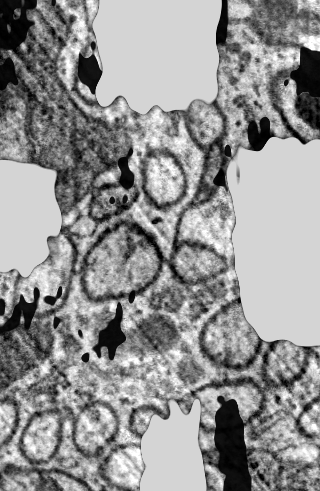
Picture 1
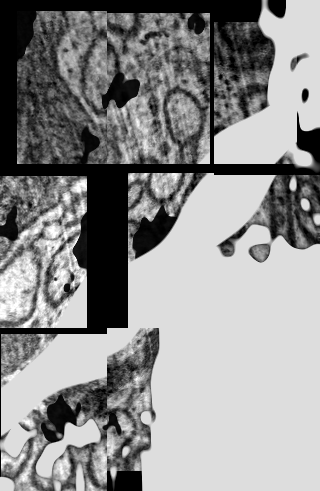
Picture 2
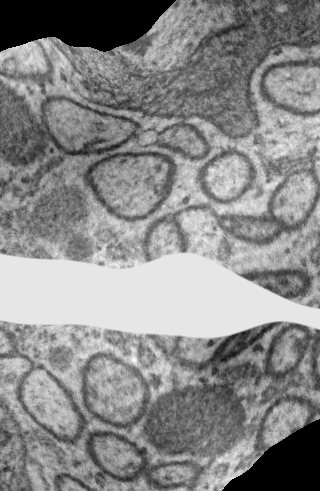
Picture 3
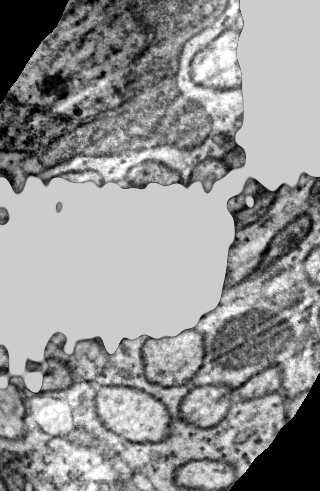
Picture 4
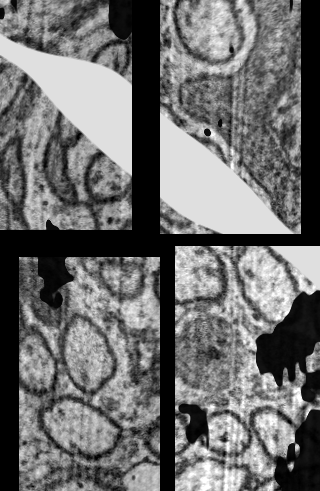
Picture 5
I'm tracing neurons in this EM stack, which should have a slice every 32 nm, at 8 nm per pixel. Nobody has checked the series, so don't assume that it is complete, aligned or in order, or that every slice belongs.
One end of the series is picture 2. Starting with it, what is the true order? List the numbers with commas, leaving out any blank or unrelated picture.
2, 1, 3, 4, 5

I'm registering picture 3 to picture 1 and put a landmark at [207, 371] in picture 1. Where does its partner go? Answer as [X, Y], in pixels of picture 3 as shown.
[67, 373]

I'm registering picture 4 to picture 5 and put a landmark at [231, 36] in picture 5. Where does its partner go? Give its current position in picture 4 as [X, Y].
[203, 56]

